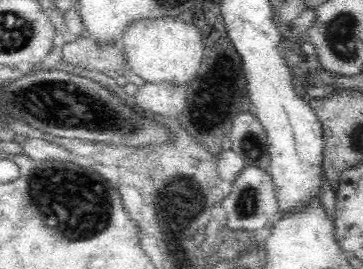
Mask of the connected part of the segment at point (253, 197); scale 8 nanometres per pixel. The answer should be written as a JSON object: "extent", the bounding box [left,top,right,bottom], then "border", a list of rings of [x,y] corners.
{"extent":[220,164,278,234],"border":[[[245,164],[240,174],[234,178],[230,193],[220,203],[226,211],[226,226],[230,230],[248,230],[260,234],[266,222],[274,221],[278,216],[278,199],[274,192],[272,177],[269,171],[258,166]]]}

